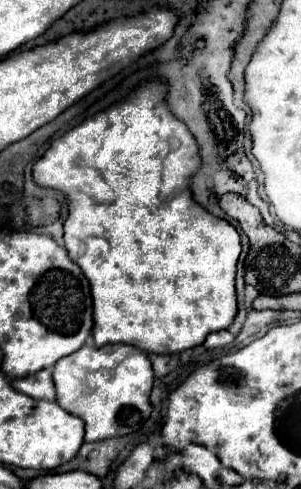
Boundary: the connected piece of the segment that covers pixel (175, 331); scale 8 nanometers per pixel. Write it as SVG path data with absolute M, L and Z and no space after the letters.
M160 80L142 84L138 92L132 92L126 100L110 106L104 112L90 116L76 128L56 138L50 144L50 148L44 152L44 156L38 158L38 162L32 168L36 184L46 186L46 188L56 188L68 196L70 212L68 212L68 220L64 222L64 232L66 232L64 242L66 242L70 260L74 260L74 264L82 268L84 276L90 282L90 292L92 292L92 302L94 302L94 330L92 332L94 332L96 346L122 342L122 344L136 346L142 352L150 352L150 354L174 354L174 352L182 352L182 350L202 344L210 332L226 330L238 314L234 276L236 276L236 262L240 256L240 236L230 222L208 214L204 208L200 208L192 200L188 186L190 186L190 176L200 166L198 146L196 146L194 136L190 136L186 124L176 120L170 114L170 110L164 106L164 94L166 94L166 86Z

